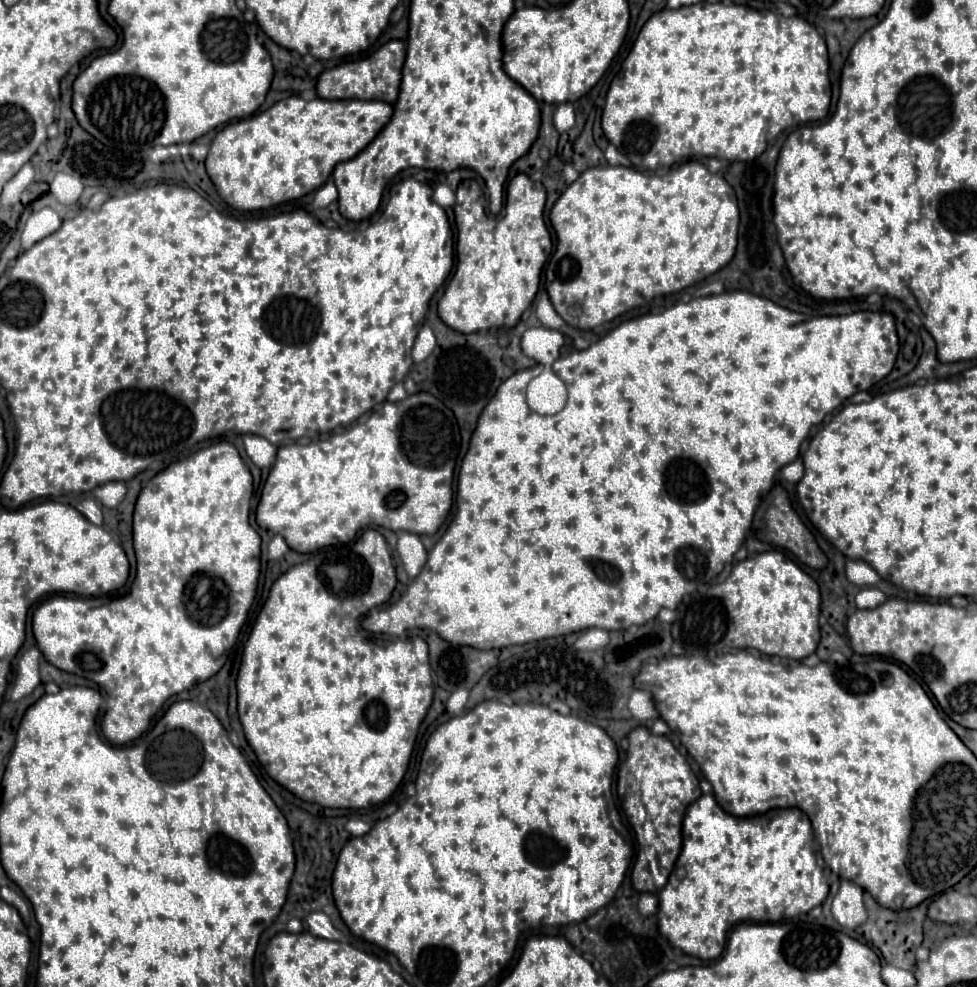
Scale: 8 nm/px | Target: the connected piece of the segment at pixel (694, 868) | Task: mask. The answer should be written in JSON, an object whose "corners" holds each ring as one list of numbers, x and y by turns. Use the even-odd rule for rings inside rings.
{"corners":[[704,794,686,808,682,822,682,852,666,886,658,894,658,928,686,954,713,961,723,954,729,928,736,922,778,922,792,918,820,906,828,893,828,882,814,856,812,824,802,810,786,808,738,818,726,814,712,794]]}

